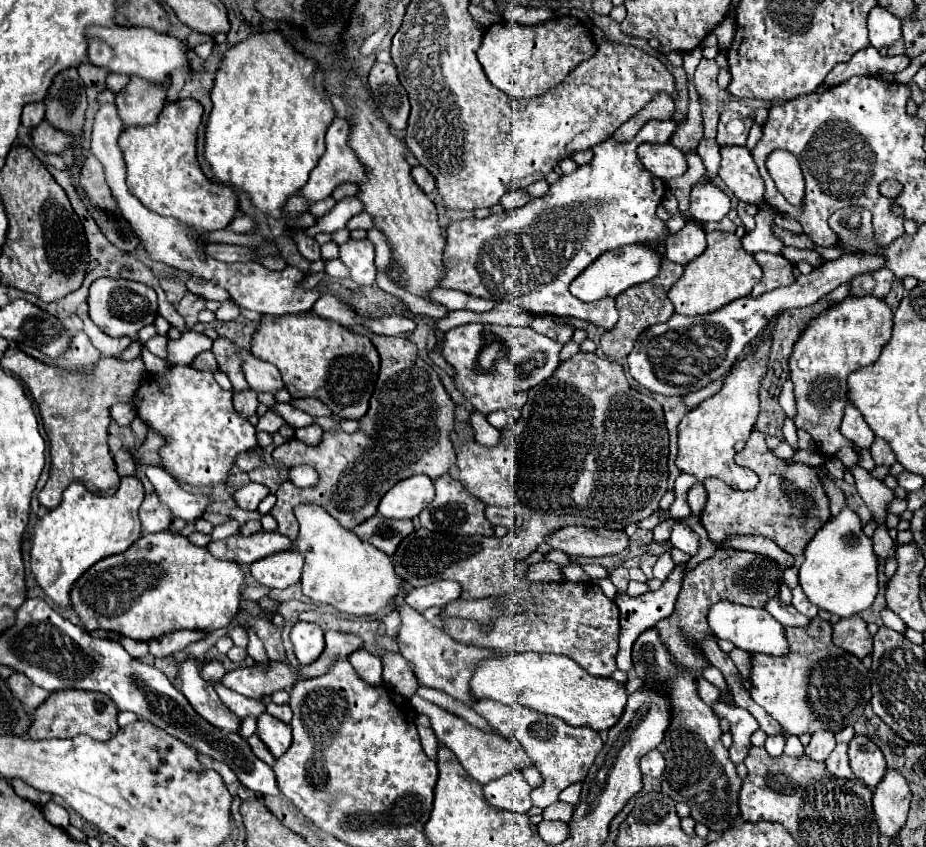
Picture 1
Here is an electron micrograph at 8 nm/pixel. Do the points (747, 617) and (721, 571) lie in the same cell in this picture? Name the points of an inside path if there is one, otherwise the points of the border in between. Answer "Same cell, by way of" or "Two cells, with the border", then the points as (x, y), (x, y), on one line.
Two cells, with the border (713, 635), (707, 621), (707, 613), (711, 605), (721, 601), (732, 601), (744, 606), (763, 608)

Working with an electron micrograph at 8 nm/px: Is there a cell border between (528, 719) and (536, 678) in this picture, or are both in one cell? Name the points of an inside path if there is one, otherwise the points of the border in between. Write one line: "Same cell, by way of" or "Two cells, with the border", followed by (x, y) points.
Two cells, with the border (475, 699), (495, 700), (507, 705), (521, 704), (532, 710), (537, 710), (539, 713), (561, 718), (570, 726), (587, 726), (599, 731)

